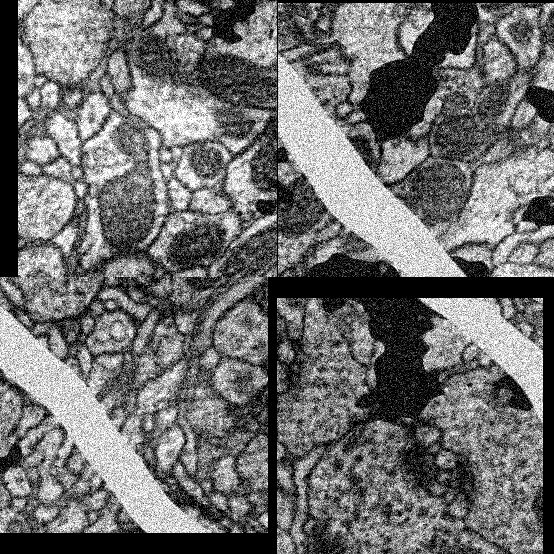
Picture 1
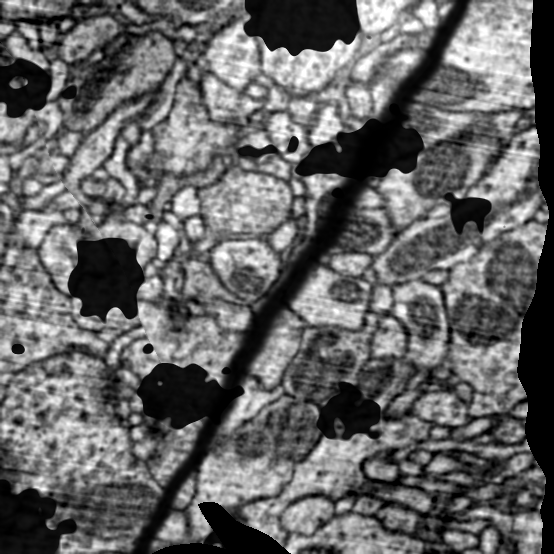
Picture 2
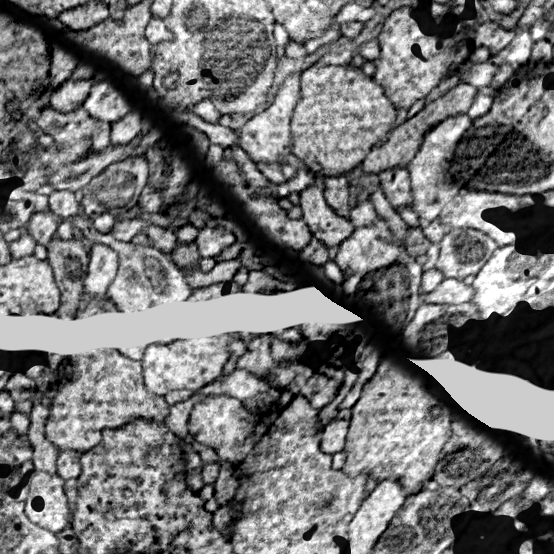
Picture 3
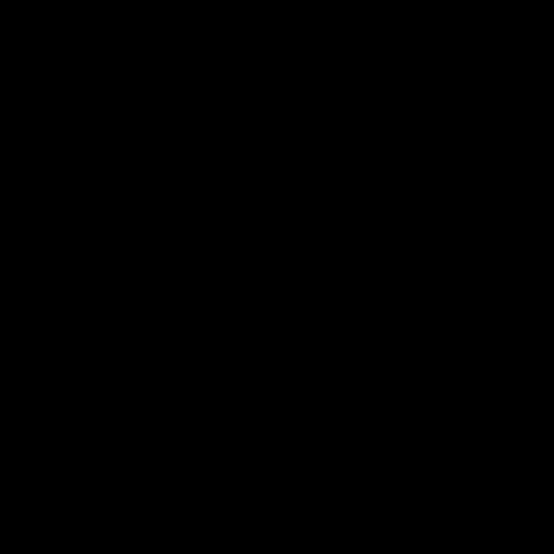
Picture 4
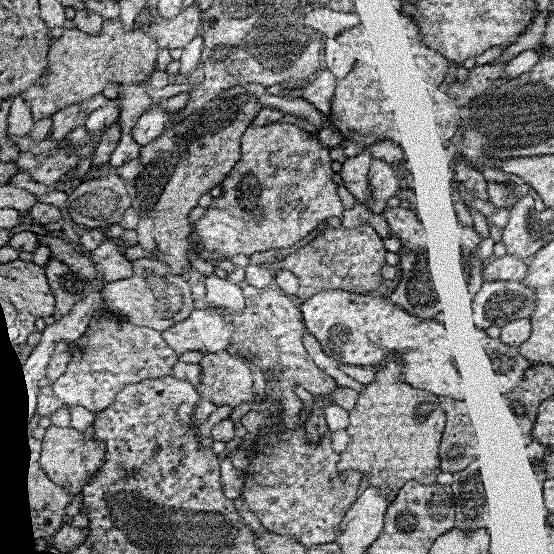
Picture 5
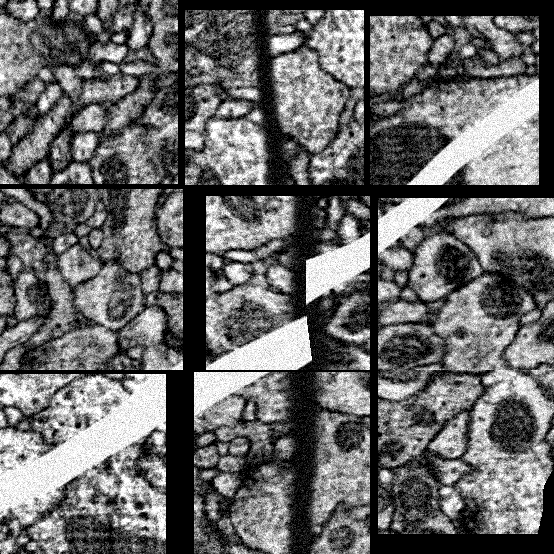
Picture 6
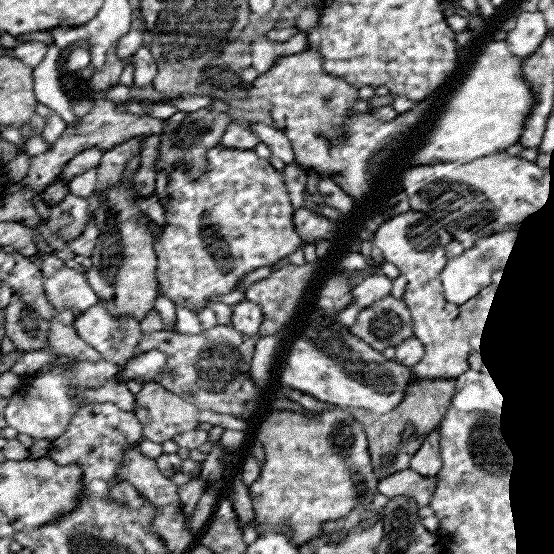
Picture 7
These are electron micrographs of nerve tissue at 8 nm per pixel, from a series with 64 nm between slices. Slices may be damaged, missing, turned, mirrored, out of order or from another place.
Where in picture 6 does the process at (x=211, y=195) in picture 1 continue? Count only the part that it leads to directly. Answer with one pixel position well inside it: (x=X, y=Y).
(x=402, y=313)

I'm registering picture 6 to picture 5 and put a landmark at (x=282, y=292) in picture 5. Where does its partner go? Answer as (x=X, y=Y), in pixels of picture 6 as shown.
(x=277, y=290)

